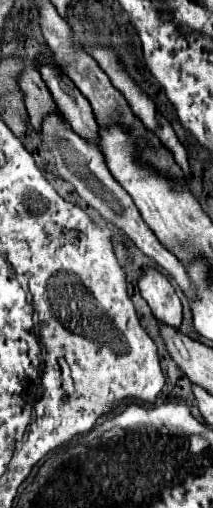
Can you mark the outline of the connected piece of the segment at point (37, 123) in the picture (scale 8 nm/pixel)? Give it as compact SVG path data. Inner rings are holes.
M29 69L27 73L23 73L19 85L25 93L25 105L27 105L27 111L29 111L31 125L35 127L35 131L41 133L43 121L49 115L59 113L59 109L55 105L55 99L51 95L51 91L47 89L45 81L41 79L39 71L35 71L35 69Z

